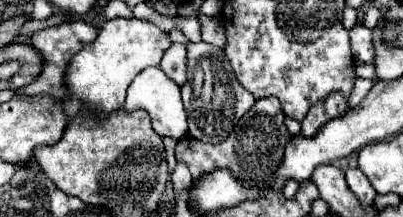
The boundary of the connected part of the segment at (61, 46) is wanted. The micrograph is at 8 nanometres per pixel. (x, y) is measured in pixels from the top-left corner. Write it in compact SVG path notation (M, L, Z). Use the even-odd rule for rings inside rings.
M69 20L63 22L59 26L47 26L43 30L37 30L31 34L29 38L29 46L33 46L39 54L41 54L41 72L39 76L25 88L19 90L19 94L27 94L27 96L39 96L39 94L47 94L51 98L61 100L65 96L65 88L63 88L63 74L65 74L65 66L69 62L69 58L79 52L85 44L89 44L93 38L97 36L97 30L83 22L83 20Z

